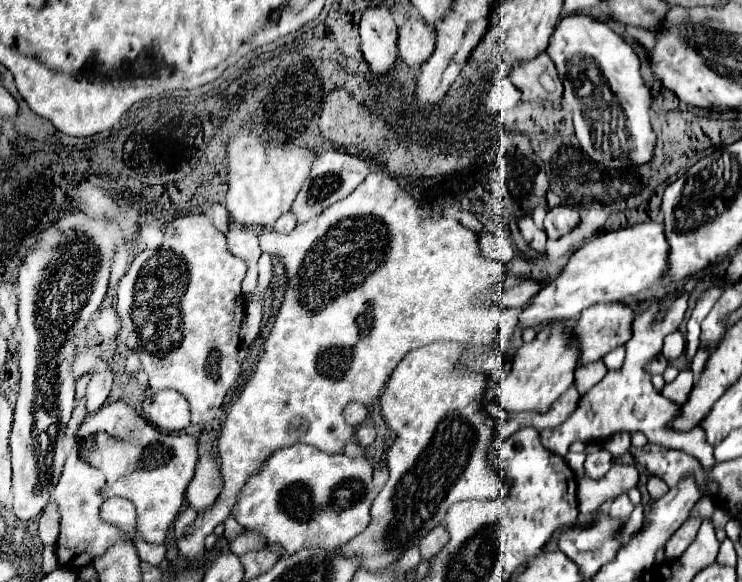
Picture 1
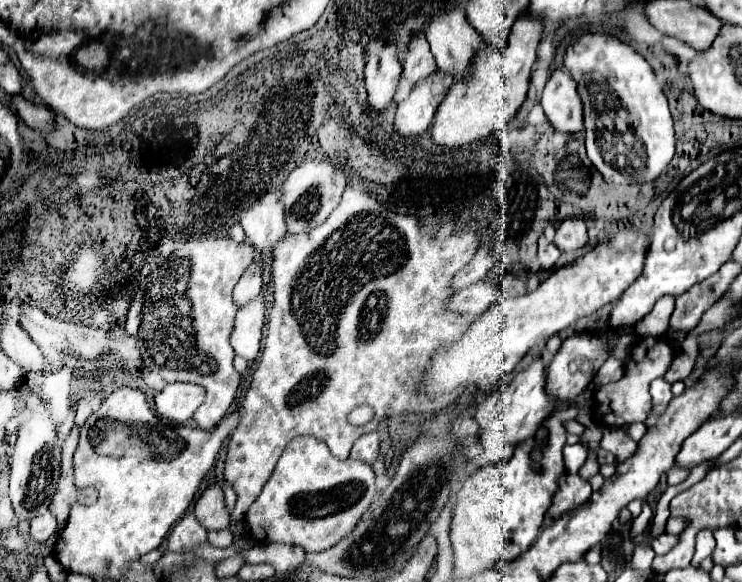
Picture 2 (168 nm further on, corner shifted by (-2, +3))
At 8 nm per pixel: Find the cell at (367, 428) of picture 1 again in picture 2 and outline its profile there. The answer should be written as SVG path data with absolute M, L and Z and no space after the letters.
M375 431L367 433L359 441L355 441L355 445L351 449L351 459L361 459L365 463L373 463L377 455L379 455L379 435Z

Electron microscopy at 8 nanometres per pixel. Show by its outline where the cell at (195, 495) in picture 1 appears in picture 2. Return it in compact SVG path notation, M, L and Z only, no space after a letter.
M219 483L209 485L201 497L195 503L195 517L197 521L205 527L205 529L227 529L231 525L231 517L225 509L225 501L223 501L223 489Z

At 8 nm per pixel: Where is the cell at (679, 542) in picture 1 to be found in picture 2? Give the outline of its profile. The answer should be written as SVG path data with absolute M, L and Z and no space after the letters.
M661 533L655 541L653 541L653 551L657 553L657 555L665 555L665 553L669 553L675 545L677 545L677 539L679 539L679 535L669 535L669 533Z

